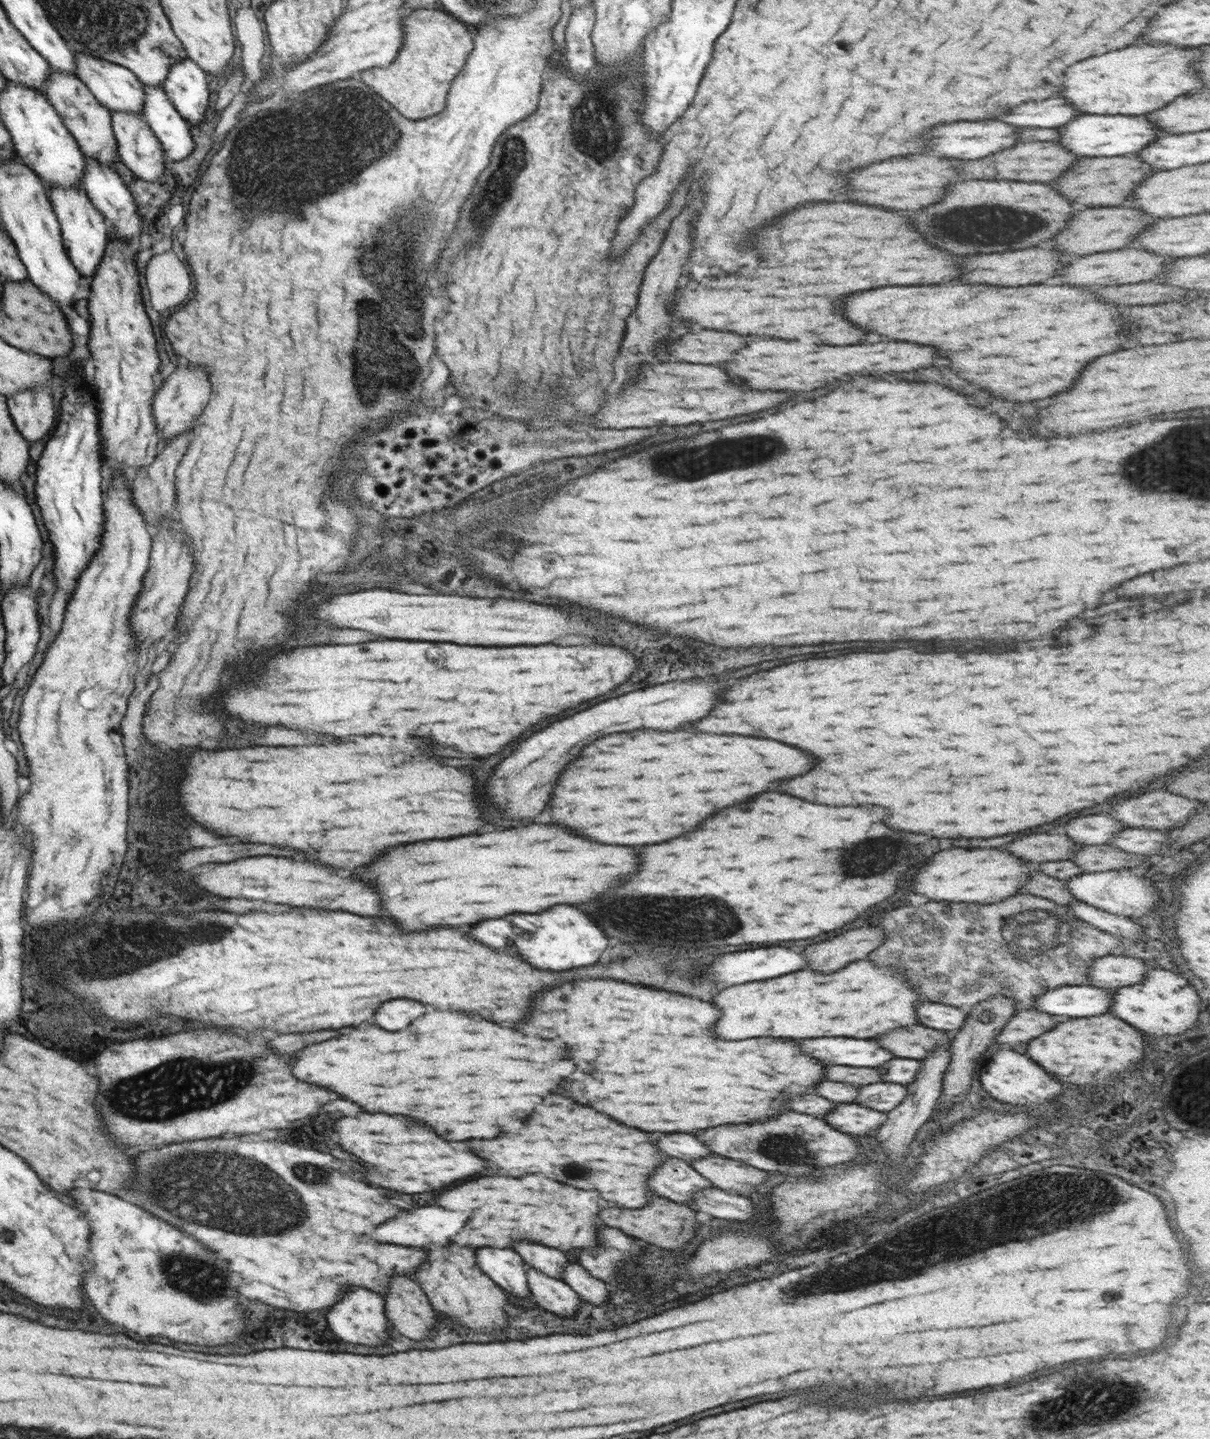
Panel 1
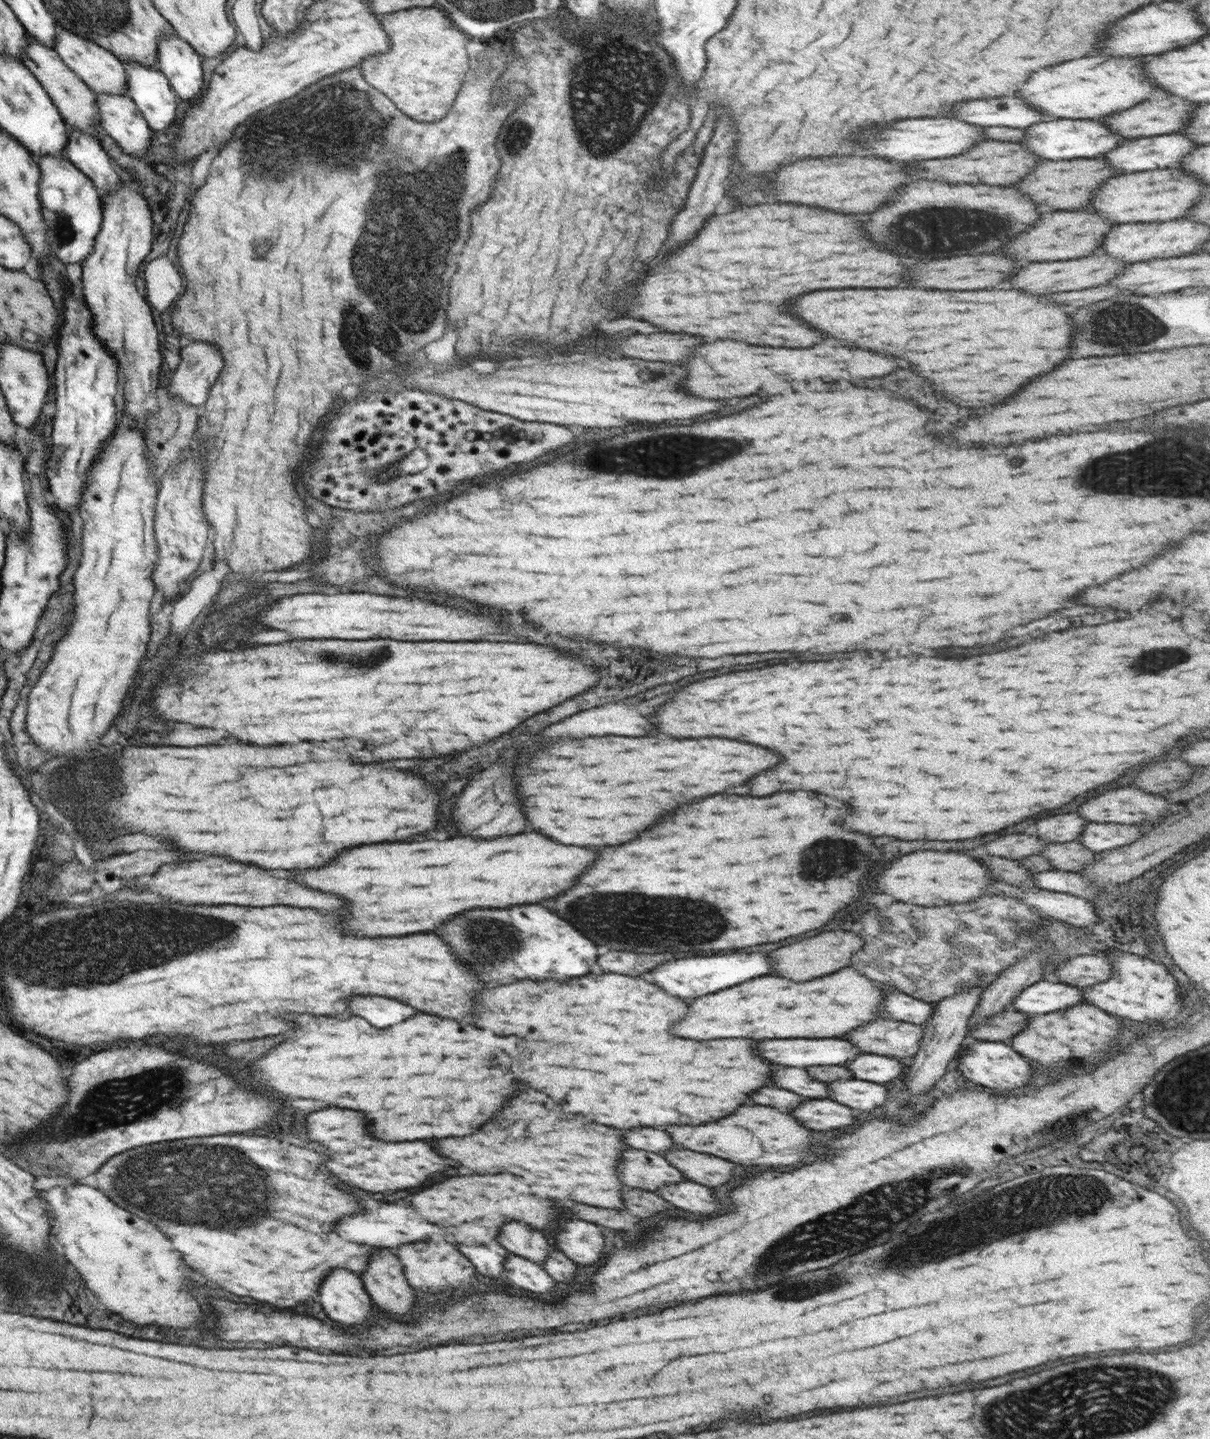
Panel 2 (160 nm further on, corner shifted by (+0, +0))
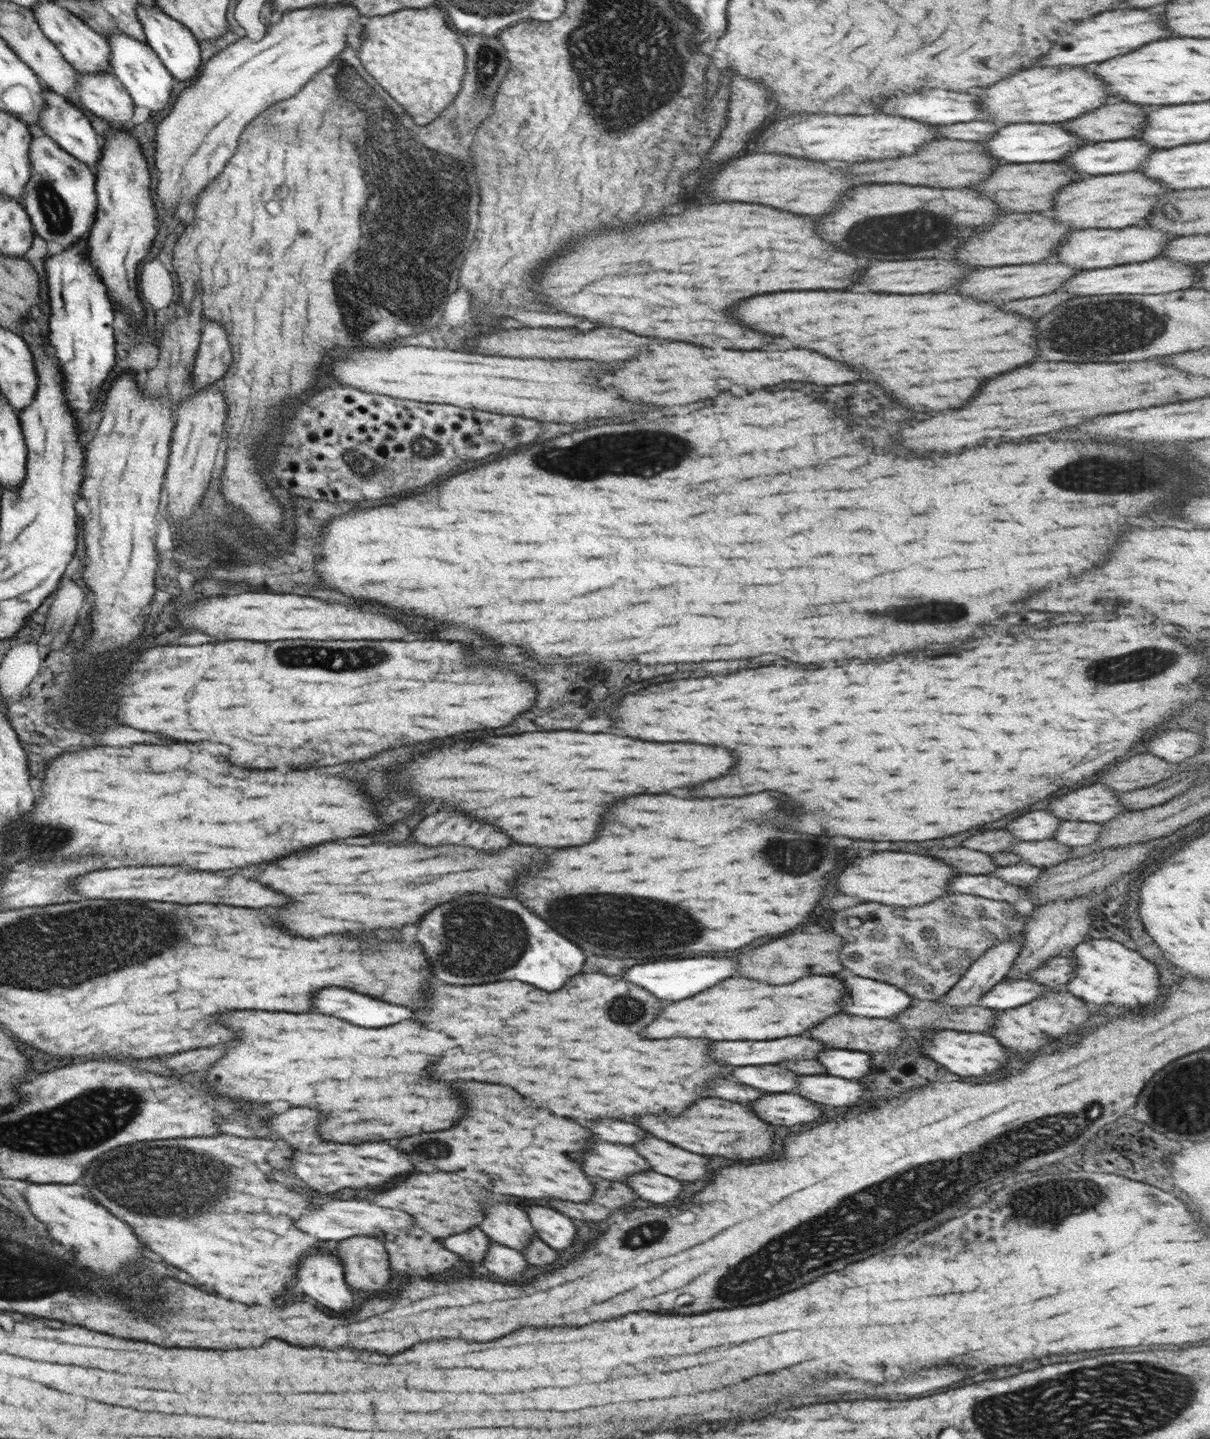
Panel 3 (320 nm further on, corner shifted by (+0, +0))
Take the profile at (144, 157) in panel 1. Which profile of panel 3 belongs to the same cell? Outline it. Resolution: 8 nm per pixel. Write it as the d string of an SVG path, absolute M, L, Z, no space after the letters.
M79 73L76 98L82 108L107 120L110 125L132 130L133 100L118 77L110 73Z

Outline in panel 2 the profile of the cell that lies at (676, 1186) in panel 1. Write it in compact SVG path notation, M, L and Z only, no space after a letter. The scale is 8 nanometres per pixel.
M646 1150L622 1152L618 1176L626 1186L644 1188L650 1192L658 1190L664 1184L676 1184L684 1180L682 1174L670 1168L670 1164L662 1156Z

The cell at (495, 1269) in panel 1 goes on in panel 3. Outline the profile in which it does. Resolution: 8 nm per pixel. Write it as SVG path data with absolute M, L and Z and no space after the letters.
M470 1228L460 1234L442 1238L442 1244L460 1256L466 1256L472 1262L482 1262L488 1248L488 1236L478 1228Z

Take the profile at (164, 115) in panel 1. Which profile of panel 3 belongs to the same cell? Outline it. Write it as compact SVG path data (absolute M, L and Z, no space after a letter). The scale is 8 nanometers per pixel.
M114 31L106 38L110 45L111 72L126 87L128 94L135 106L148 108L151 113L160 113L168 104L174 86L171 72L160 61L160 58L153 52L145 42L137 41L131 36L125 35L120 31Z

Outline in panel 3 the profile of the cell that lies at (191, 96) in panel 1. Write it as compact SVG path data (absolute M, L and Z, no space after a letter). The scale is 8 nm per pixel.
M156 2L151 9L144 7L137 8L138 20L143 24L146 43L153 52L164 63L164 66L171 72L171 75L182 82L198 76L199 70L202 68L201 48L199 41L181 22L174 20L170 15L162 12Z

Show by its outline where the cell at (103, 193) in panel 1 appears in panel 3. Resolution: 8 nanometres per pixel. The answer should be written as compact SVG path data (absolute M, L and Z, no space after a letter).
M70 102L59 108L46 103L39 118L39 135L53 138L54 142L74 158L85 162L96 174L104 140L93 129L80 105Z

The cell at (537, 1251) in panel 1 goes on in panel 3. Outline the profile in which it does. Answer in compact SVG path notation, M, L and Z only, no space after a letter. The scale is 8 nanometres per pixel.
M502 1202L488 1204L478 1228L486 1232L486 1236L490 1236L494 1242L516 1250L522 1250L536 1236L526 1212Z

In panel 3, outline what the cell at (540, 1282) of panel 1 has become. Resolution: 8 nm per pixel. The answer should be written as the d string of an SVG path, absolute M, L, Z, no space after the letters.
M490 1242L482 1264L496 1276L502 1276L508 1280L524 1280L524 1274L528 1270L528 1264L518 1250L512 1250L496 1242Z

